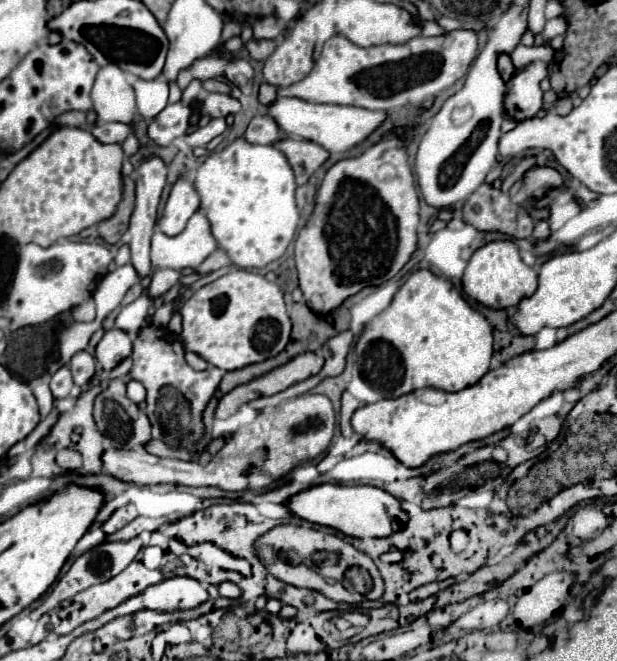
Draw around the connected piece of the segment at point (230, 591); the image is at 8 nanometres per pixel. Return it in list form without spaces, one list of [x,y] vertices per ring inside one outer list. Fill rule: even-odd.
[[[229,581],[223,582],[218,589],[220,596],[224,598],[238,599],[241,596],[241,590],[239,587]]]

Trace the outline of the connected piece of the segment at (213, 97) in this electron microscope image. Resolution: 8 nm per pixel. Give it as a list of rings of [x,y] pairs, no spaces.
[[[209,94],[207,98],[195,100],[195,102],[199,102],[199,114],[211,116],[211,118],[217,118],[217,116],[225,118],[227,114],[235,114],[241,110],[239,100],[235,100],[227,94]]]

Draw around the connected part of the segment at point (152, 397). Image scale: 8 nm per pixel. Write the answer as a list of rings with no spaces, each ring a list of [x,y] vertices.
[[[145,324],[139,332],[137,338],[133,340],[133,368],[131,368],[131,378],[139,380],[145,390],[147,390],[147,416],[161,428],[163,440],[173,446],[173,448],[185,448],[197,442],[203,436],[203,422],[201,422],[201,412],[207,406],[209,398],[213,396],[215,388],[221,382],[221,376],[225,374],[221,368],[207,368],[203,372],[193,370],[185,362],[185,348],[173,332]]]

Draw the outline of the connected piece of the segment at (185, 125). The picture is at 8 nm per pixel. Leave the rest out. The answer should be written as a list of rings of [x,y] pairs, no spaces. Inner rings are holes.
[[[169,104],[151,124],[149,124],[149,136],[159,146],[167,146],[175,138],[183,136],[189,130],[189,118],[191,118],[193,106],[191,104]]]

